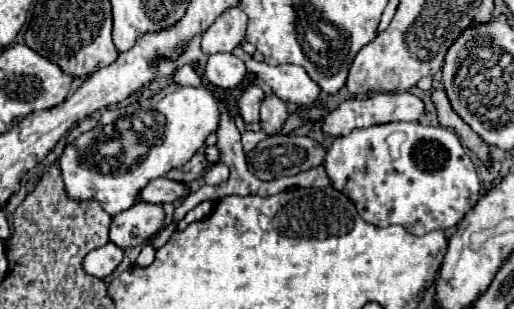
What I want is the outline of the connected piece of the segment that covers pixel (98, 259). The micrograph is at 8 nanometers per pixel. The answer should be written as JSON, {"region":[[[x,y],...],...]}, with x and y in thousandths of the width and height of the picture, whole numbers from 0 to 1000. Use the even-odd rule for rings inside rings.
{"region":[[[206,786],[163,832],[163,877],[191,903],[210,896],[237,845],[237,806],[222,786]]]}

